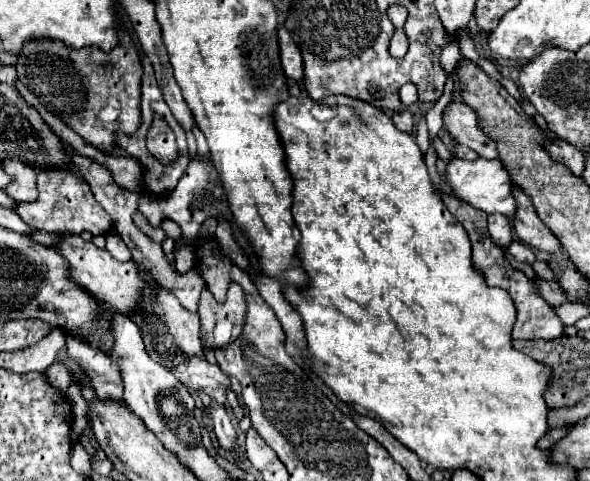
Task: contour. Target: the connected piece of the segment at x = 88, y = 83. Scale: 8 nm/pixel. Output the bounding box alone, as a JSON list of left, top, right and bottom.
[16,23,142,149]

